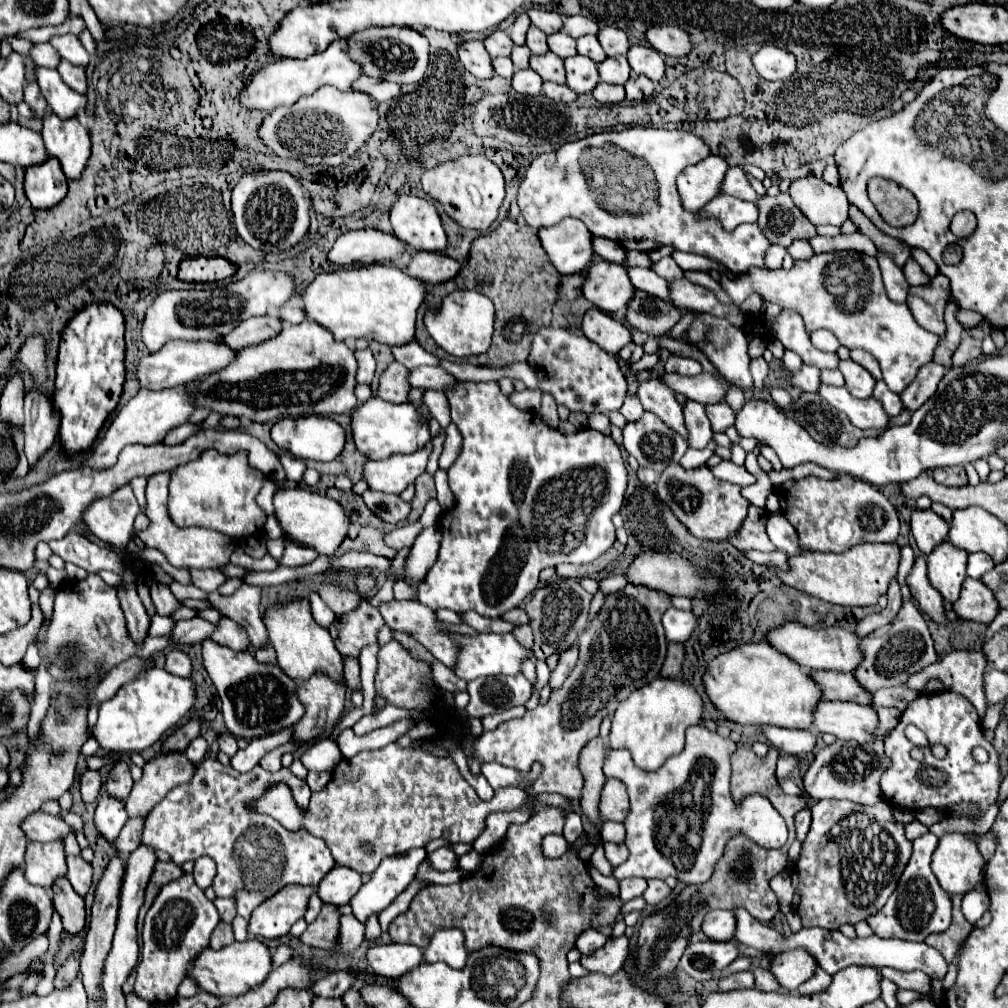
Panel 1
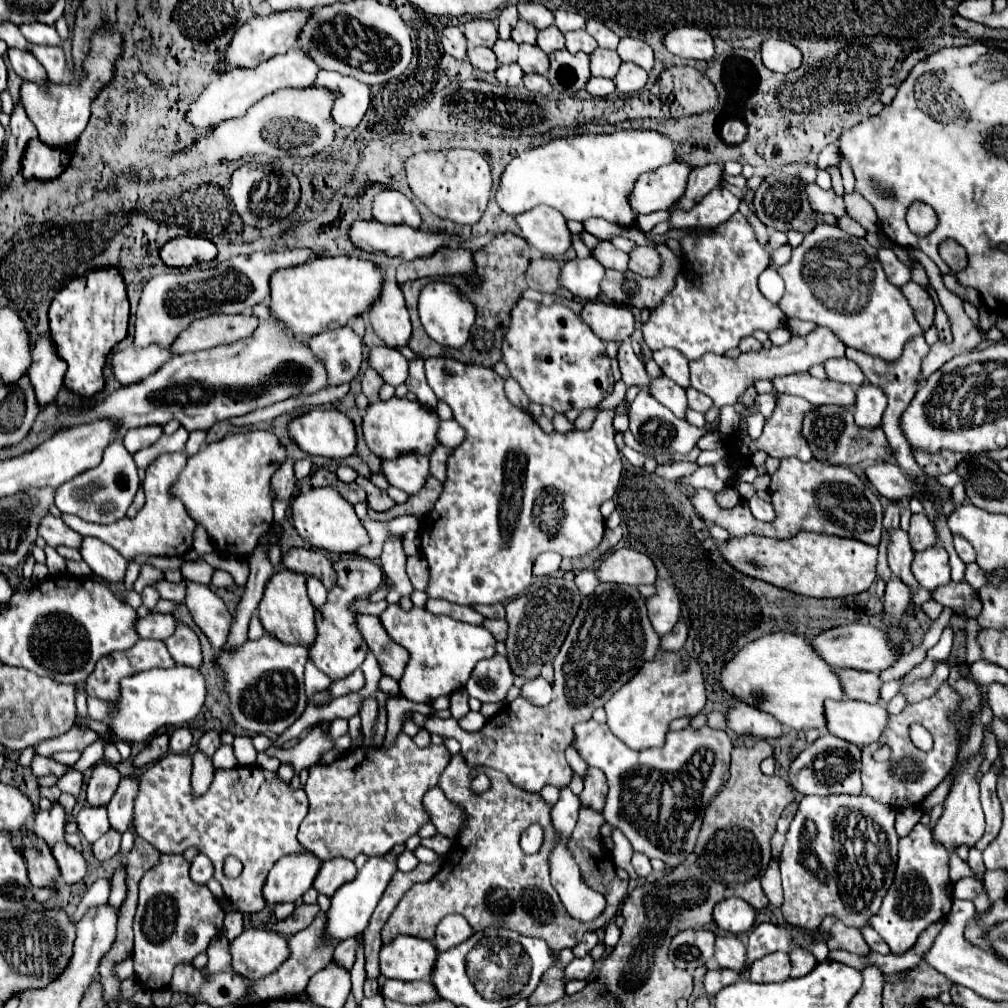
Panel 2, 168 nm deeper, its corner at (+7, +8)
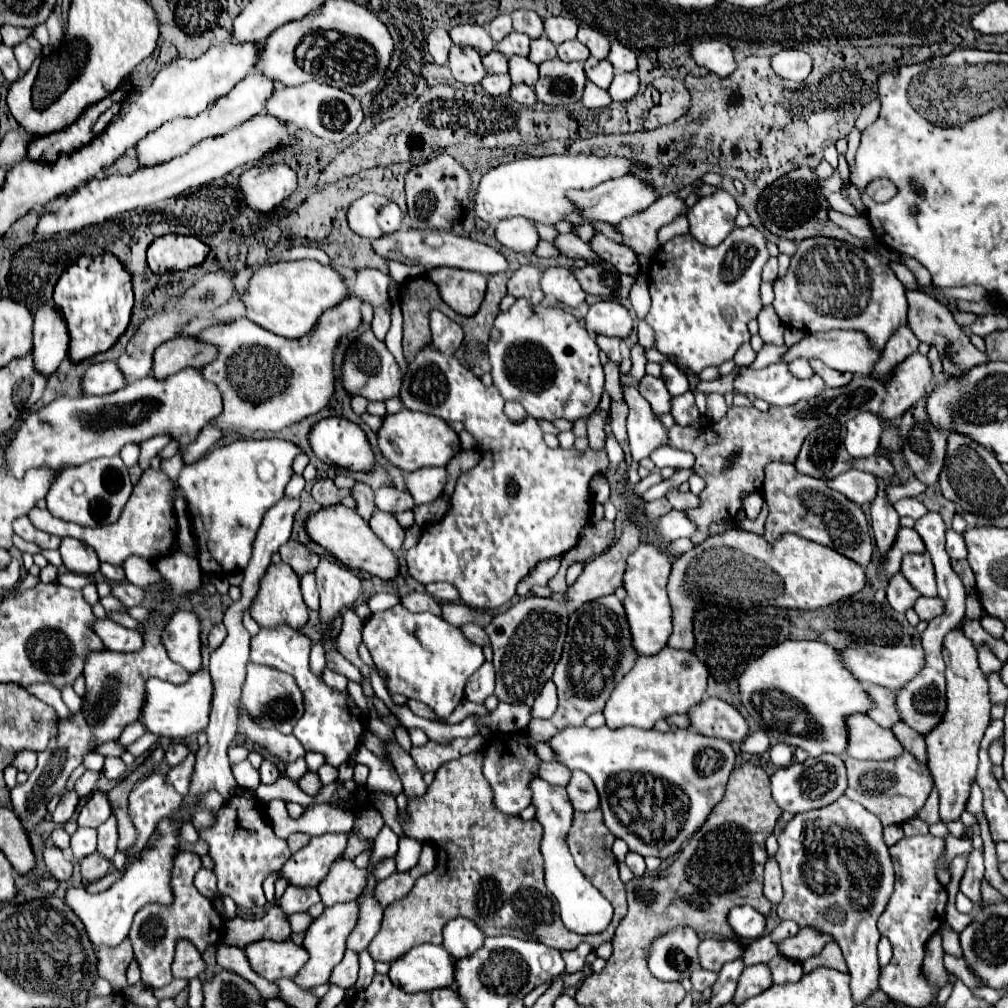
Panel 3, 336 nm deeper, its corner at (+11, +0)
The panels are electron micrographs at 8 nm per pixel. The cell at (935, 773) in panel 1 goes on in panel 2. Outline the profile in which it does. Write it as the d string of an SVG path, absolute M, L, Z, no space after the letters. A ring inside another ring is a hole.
M943 684L937 692L937 696L923 700L921 704L909 704L899 716L891 716L889 720L889 732L885 740L895 740L895 752L891 750L891 756L887 760L875 760L875 752L879 750L881 742L863 746L861 750L861 778L863 778L863 794L871 796L873 800L893 806L893 808L907 808L907 806L919 806L923 798L945 778L945 774L951 772L951 766L955 762L961 734L953 732L953 724L949 724L949 708L957 708L959 696L953 694L953 688L949 684ZM919 722L923 724L931 736L933 736L933 748L929 752L919 750L911 738L909 738L909 724Z

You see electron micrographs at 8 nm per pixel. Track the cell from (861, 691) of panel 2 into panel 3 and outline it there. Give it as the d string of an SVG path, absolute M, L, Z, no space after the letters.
M869 684L867 692L869 698L873 700L873 708L869 708L867 714L883 728L891 728L899 720L899 714L895 710L895 692L875 684Z

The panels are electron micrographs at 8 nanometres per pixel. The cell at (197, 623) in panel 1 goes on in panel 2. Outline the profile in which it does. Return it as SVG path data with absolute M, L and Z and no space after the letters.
M149 614L145 618L139 618L135 622L135 632L139 638L151 638L151 640L167 640L173 634L173 628L177 626L177 620L171 614Z

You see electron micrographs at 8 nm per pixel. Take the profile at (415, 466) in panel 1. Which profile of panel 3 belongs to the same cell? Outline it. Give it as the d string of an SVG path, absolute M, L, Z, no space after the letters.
M421 468L405 474L405 486L415 506L435 500L445 486L445 468Z

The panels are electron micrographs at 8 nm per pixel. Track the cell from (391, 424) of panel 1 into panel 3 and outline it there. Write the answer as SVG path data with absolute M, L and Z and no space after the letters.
M405 408L383 418L381 428L377 430L377 448L387 462L401 468L403 472L413 472L425 466L445 466L459 450L459 438L445 420Z

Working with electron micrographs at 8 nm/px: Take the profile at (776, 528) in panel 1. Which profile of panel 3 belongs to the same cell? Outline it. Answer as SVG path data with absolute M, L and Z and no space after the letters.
M753 492L753 494L749 494L749 498L745 498L745 502L743 502L743 506L745 506L745 512L747 512L747 518L749 520L755 520L757 516L759 516L759 512L761 512L761 496L757 494L757 492Z

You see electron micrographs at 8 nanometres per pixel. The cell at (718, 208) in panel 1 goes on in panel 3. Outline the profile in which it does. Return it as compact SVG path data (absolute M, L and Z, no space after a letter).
M717 190L713 196L701 198L689 212L689 234L707 246L717 246L727 238L735 226L737 204L725 190Z

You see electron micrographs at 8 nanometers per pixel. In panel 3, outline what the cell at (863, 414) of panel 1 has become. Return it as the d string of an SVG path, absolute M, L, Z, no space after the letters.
M785 362L769 364L767 368L761 368L761 370L743 368L741 376L735 380L735 392L753 394L755 398L765 400L771 406L789 406L789 404L797 404L797 400L811 400L813 396L821 396L823 390L825 390L825 382L817 374L809 380L799 380L789 372Z

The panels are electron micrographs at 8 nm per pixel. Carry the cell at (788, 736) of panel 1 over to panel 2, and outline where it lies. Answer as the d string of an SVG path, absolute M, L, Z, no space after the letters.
M733 702L725 714L727 728L735 734L749 734L755 738L777 738L783 734L783 726L767 712L761 712L745 702Z

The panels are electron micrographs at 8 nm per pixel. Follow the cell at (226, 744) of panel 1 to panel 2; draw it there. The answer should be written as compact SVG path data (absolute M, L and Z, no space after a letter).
M205 732L201 738L199 738L199 742L197 742L197 750L199 752L203 752L205 756L213 756L215 754L215 750L221 746L221 740L219 740L219 734L217 732Z

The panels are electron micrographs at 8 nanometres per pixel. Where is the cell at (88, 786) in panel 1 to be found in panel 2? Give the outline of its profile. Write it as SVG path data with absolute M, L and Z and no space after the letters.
M33 756L31 762L31 772L35 776L47 776L47 774L55 774L55 776L63 776L67 772L67 768L59 762L55 762L53 758L45 758L45 756Z

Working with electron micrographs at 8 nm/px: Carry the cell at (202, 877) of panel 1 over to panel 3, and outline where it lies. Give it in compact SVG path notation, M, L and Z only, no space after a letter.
M201 868L201 870L197 872L197 876L195 876L195 888L197 888L203 896L207 896L207 898L213 900L215 892L217 892L217 880L215 880L213 870Z

